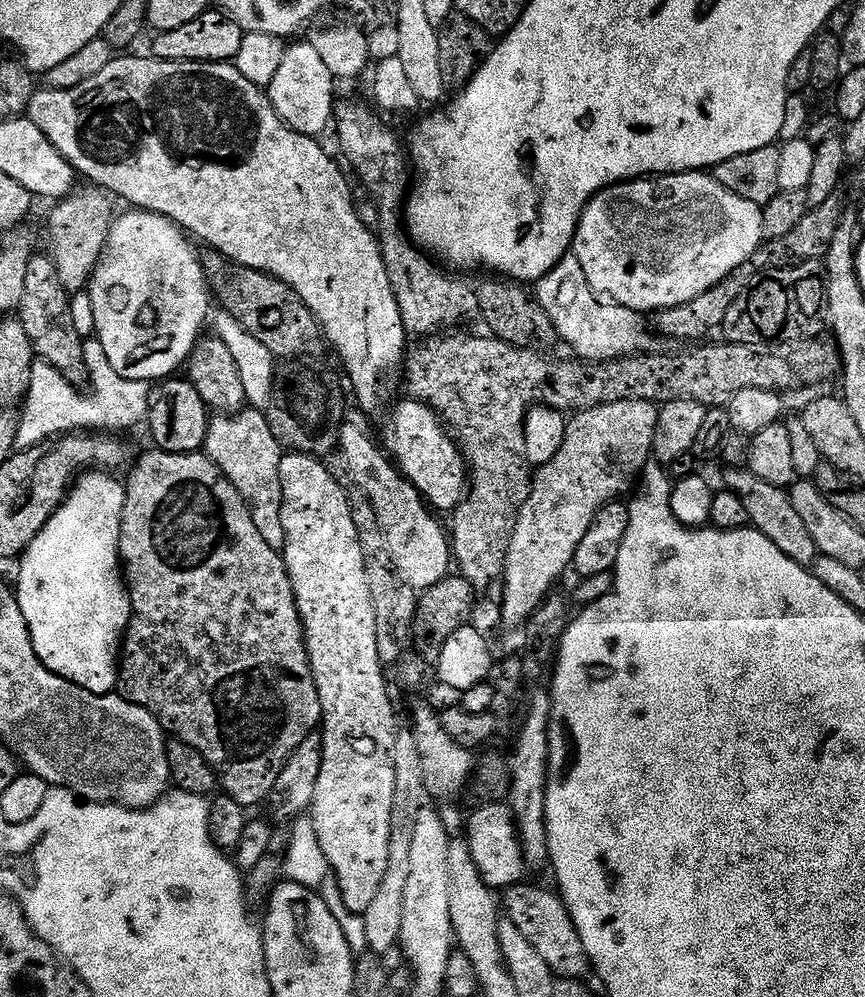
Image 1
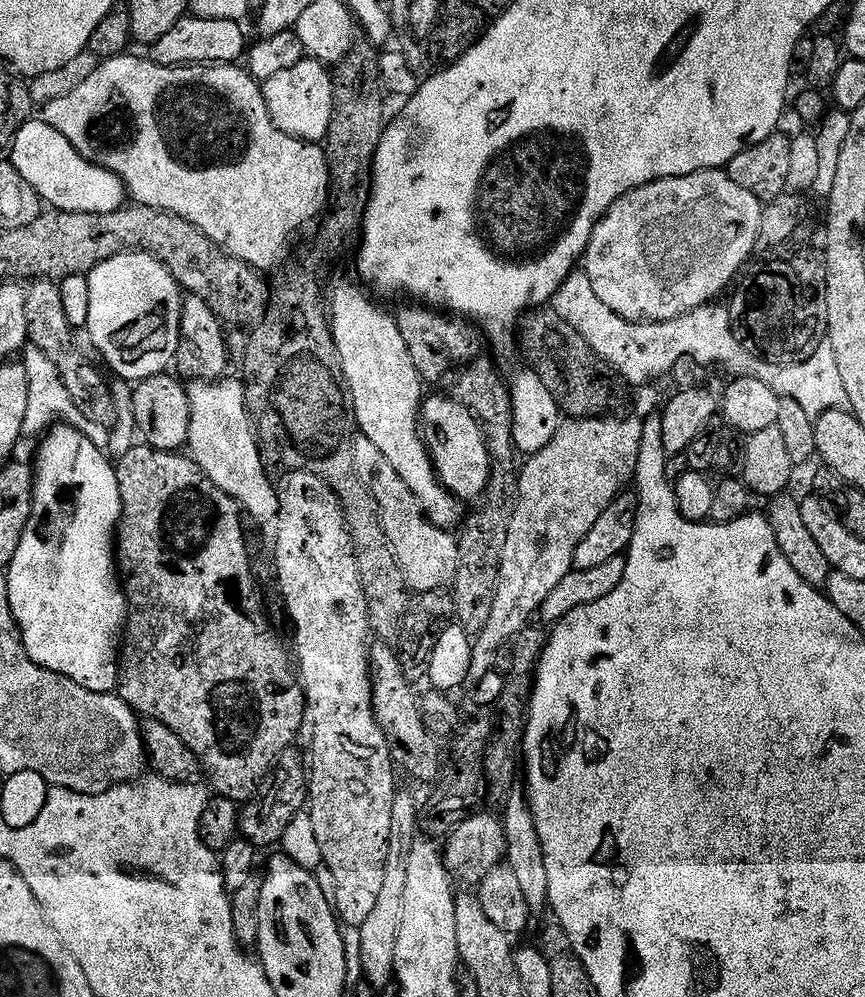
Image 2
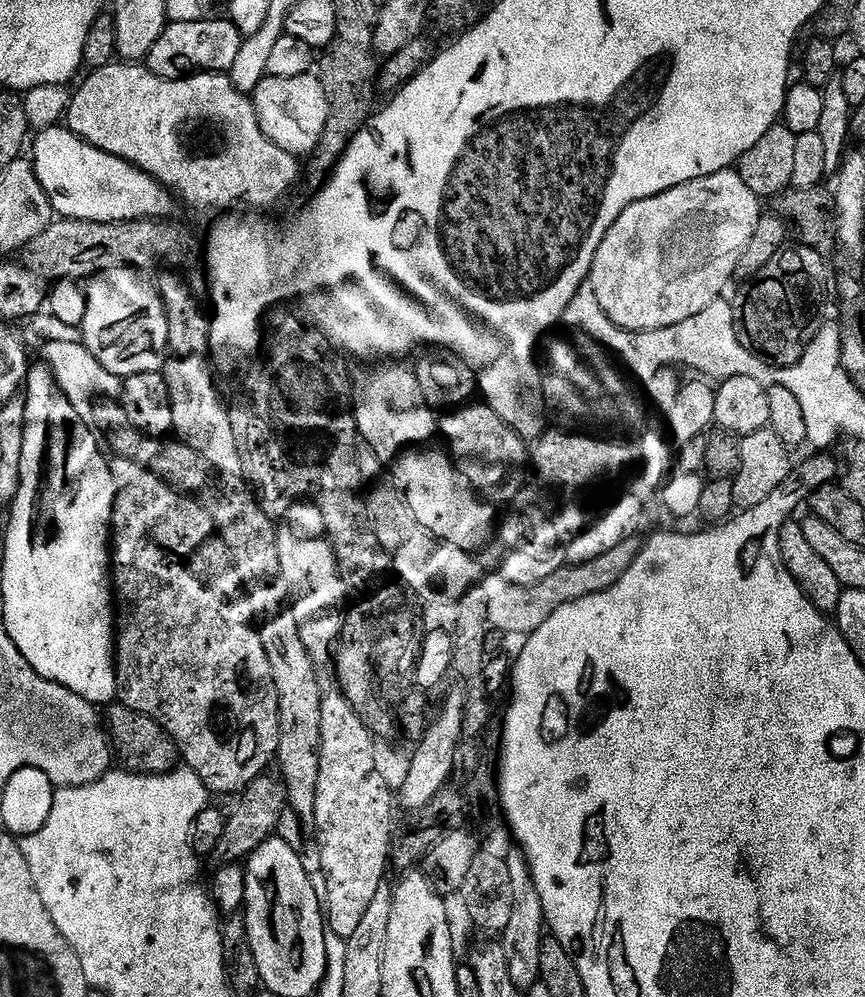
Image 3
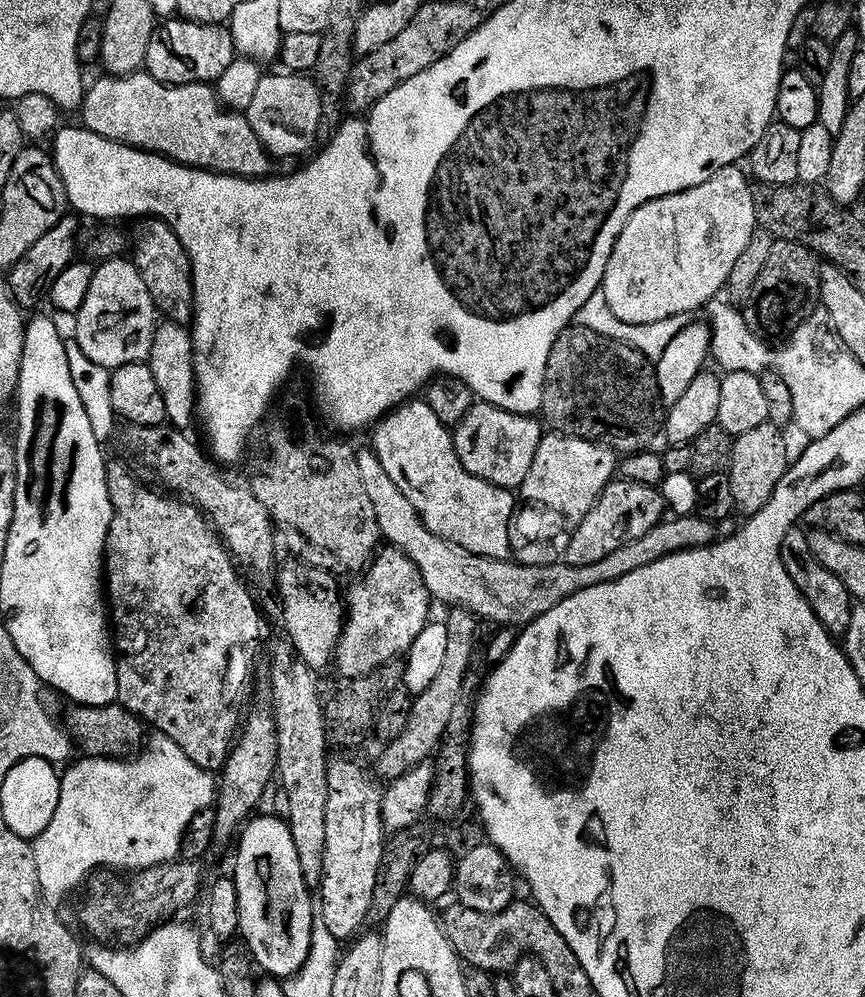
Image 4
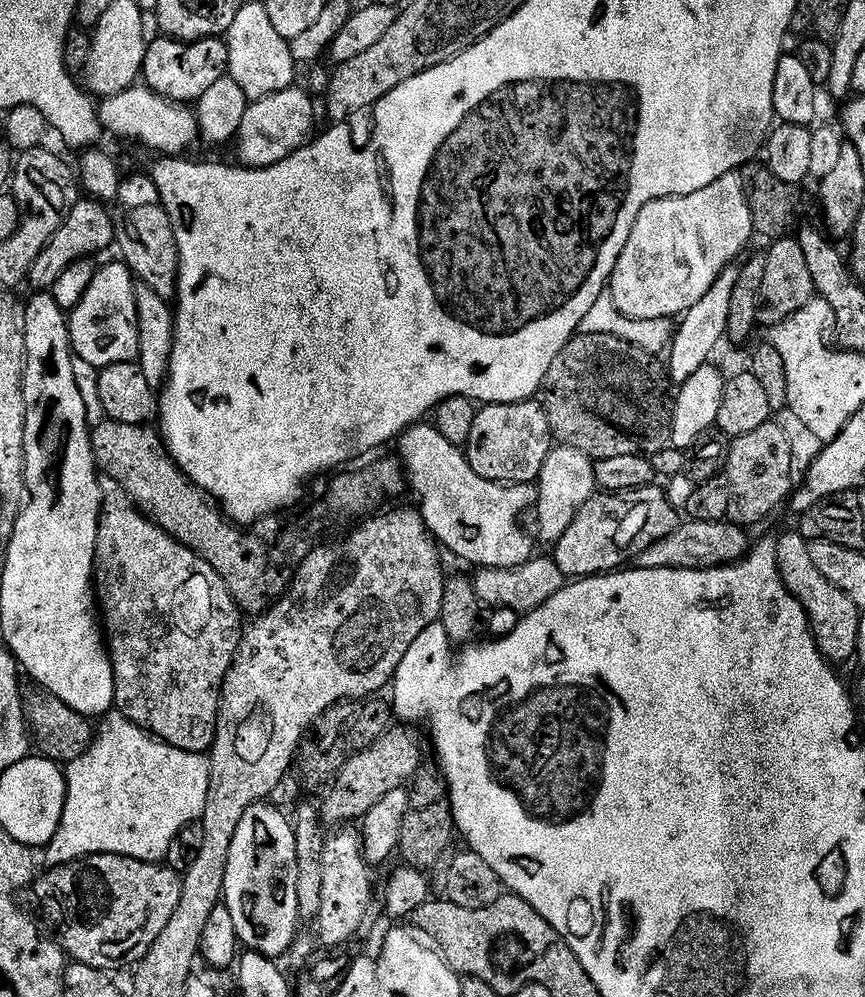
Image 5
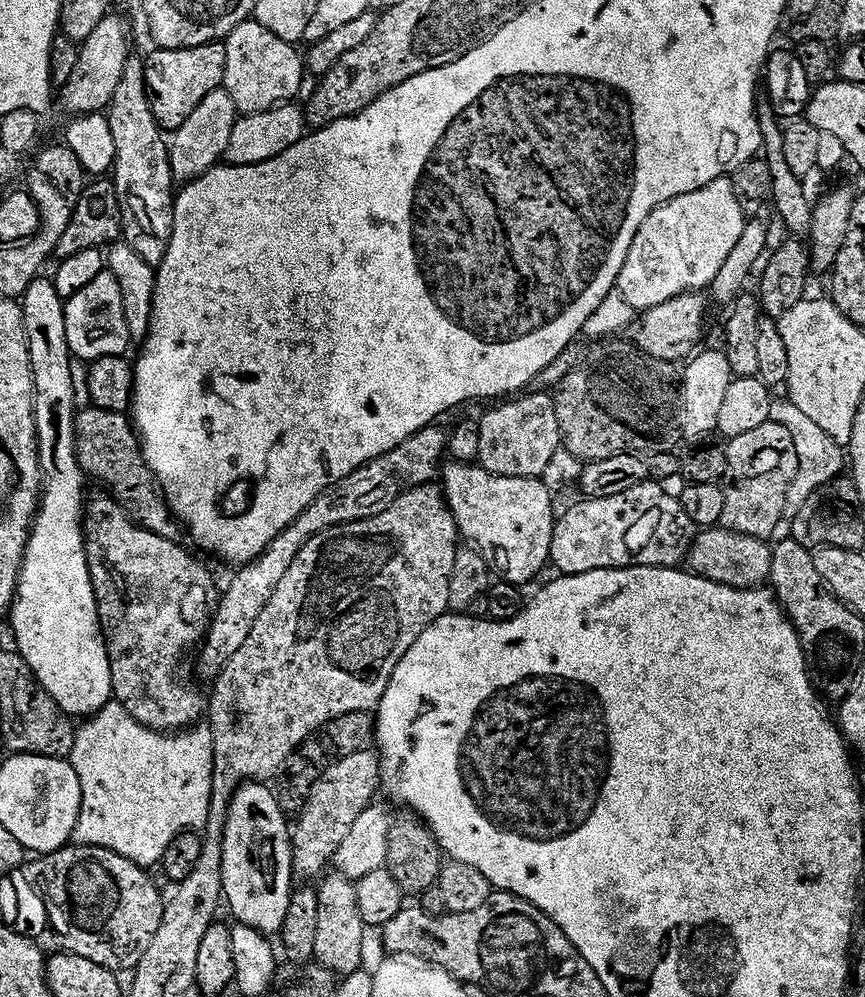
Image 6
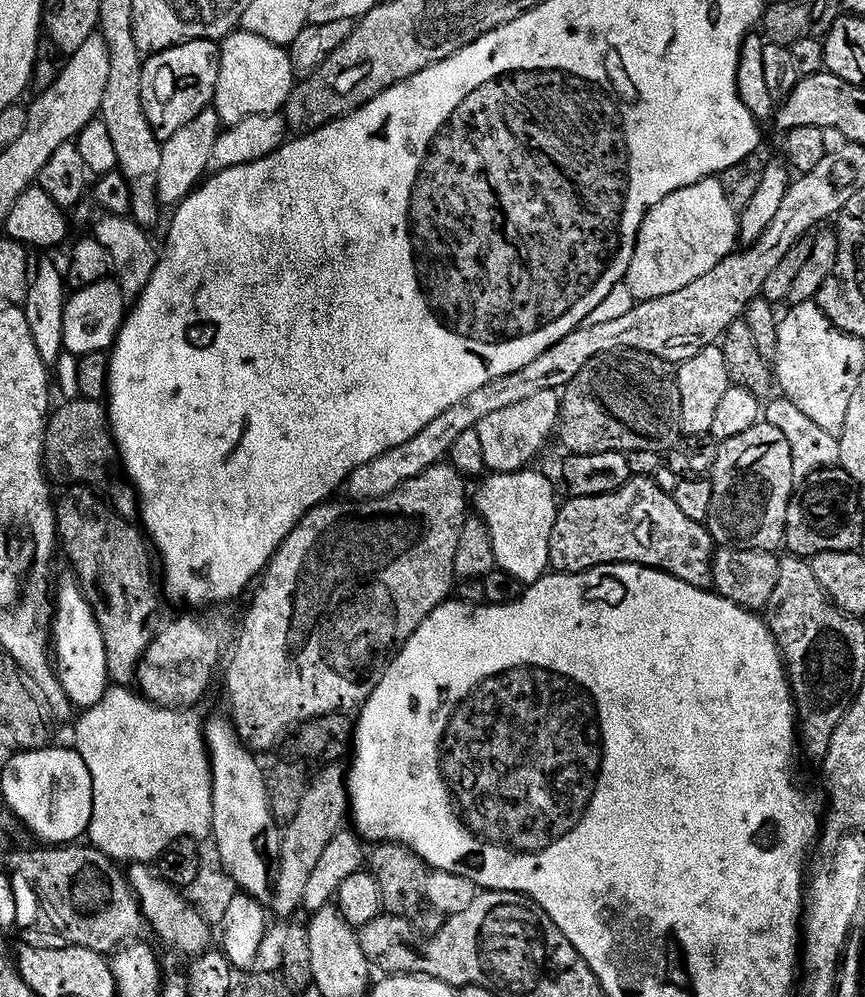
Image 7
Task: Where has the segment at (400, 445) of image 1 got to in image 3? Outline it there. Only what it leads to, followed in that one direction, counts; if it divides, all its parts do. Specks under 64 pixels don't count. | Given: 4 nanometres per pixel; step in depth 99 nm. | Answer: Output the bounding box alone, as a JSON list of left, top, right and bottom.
[438,402,530,489]

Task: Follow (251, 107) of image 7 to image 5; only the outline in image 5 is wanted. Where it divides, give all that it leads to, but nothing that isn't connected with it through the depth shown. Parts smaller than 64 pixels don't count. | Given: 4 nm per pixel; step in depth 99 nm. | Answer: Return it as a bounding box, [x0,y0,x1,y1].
[226,2,298,101]

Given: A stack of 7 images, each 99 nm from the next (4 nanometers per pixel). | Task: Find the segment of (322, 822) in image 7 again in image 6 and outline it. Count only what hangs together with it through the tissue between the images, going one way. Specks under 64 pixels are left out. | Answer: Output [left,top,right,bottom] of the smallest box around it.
[292,751,382,882]

